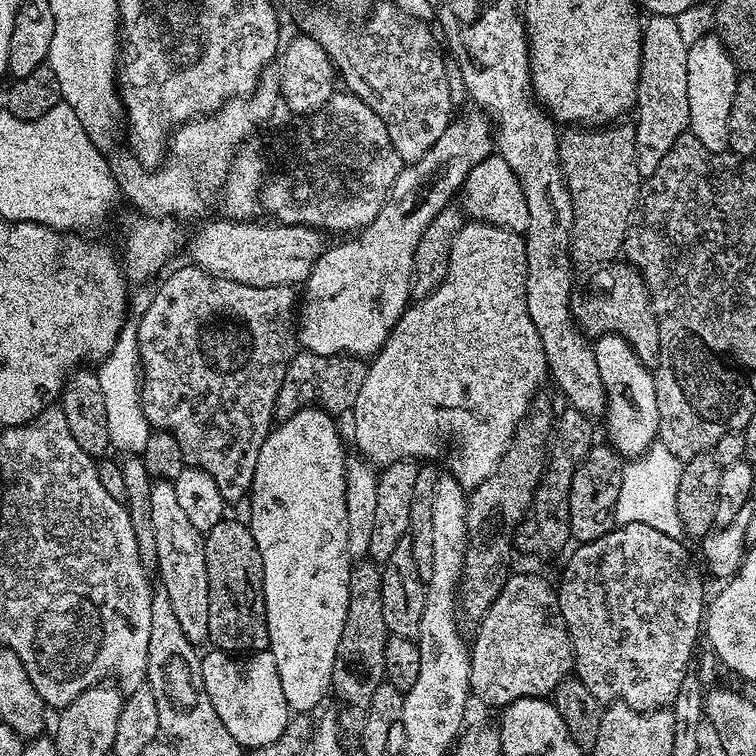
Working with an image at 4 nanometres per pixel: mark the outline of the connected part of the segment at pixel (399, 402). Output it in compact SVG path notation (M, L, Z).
M468 222L465 223L464 227L460 229L458 238L454 238L454 250L450 250L450 266L446 270L446 278L442 278L442 286L438 286L438 290L434 290L428 296L419 297L415 302L409 303L408 307L404 309L404 313L400 316L398 321L392 328L392 333L386 338L386 342L380 347L380 351L375 356L371 357L370 363L368 364L368 373L366 378L362 382L362 390L358 390L358 398L354 402L350 413L350 419L352 419L352 436L356 439L355 451L359 453L363 459L367 460L369 464L373 466L383 466L385 464L393 464L399 460L412 460L417 458L416 456L426 456L422 458L428 458L431 452L436 452L440 448L440 439L443 436L453 436L456 439L456 456L452 456L448 460L447 471L451 475L456 477L458 483L465 488L465 490L471 490L477 488L486 478L490 478L490 474L494 474L494 470L498 466L498 462L506 454L506 450L512 444L512 437L516 435L516 429L519 428L520 424L524 420L524 417L528 415L530 409L533 407L532 399L536 396L536 391L540 388L540 383L543 382L544 376L549 375L548 359L544 353L544 347L540 341L540 335L538 330L534 326L534 322L530 322L530 310L526 310L526 274L528 273L528 263L526 262L526 246L524 245L524 237L519 232L511 232L505 228L499 228L493 224L482 224L479 222Z

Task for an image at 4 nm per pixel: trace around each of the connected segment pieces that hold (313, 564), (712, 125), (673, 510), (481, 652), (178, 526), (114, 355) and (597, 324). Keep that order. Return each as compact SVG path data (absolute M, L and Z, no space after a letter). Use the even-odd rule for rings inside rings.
M319 406L299 408L293 416L283 417L262 442L262 450L258 450L258 466L254 470L250 493L250 501L252 500L250 527L254 534L254 542L258 542L258 554L262 554L262 570L264 571L268 651L274 654L274 663L278 666L278 678L282 681L282 691L285 692L286 702L293 713L308 712L316 707L319 709L325 703L323 700L330 696L334 674L334 654L338 650L338 638L342 638L342 626L346 622L346 606L350 602L348 583L353 561L349 557L346 542L346 451L344 452L344 444L340 441L340 432L332 420L335 420L333 413L326 412Z
M709 34L694 39L686 54L686 99L690 101L690 134L711 152L727 152L730 138L730 106L734 102L734 90L738 69L730 58L719 36Z
M658 442L641 456L629 459L624 465L622 490L618 490L615 523L642 522L654 526L654 530L662 530L662 534L670 534L670 538L681 539L684 527L682 518L678 518L678 478L682 478L683 469L682 461Z
M520 572L517 574L509 575L507 582L502 586L502 590L498 594L498 598L494 598L494 602L490 606L490 610L486 610L486 614L481 618L478 622L478 627L480 628L476 632L476 641L471 641L470 644L470 659L472 661L472 665L470 666L470 682L468 683L468 687L470 689L471 695L473 697L476 696L481 700L484 704L489 704L490 707L496 708L495 710L503 710L508 707L509 704L513 704L515 700L521 700L522 698L532 698L534 696L538 696L541 698L547 697L549 694L556 691L557 686L561 684L562 681L569 679L570 673L573 671L574 665L572 663L572 648L564 648L564 642L560 642L564 636L552 636L552 634L546 634L546 632L552 632L552 630L566 630L566 622L562 618L562 614L560 613L560 603L556 600L556 588L553 585L548 585L546 581L543 580L540 576L535 576L532 572ZM536 640L542 640L542 646L546 646L544 644L544 640L548 642L548 644L562 644L560 648L540 648L540 662L538 662L538 668L536 668Z
M156 480L150 490L150 515L154 518L154 539L158 542L158 562L155 571L160 572L159 587L170 594L170 606L182 626L182 634L197 646L209 643L210 586L206 578L206 554L204 536L194 530L174 494L170 480Z
M125 323L118 334L118 342L114 342L114 350L110 350L105 360L99 361L98 382L102 385L102 398L106 398L106 426L110 426L112 448L120 454L143 454L150 425L140 401L142 369L135 323Z
M612 262L607 267L608 272L600 276L601 284L597 292L589 296L577 295L573 299L573 317L580 331L589 338L609 334L626 338L644 365L654 370L660 361L660 331L642 274L627 262Z

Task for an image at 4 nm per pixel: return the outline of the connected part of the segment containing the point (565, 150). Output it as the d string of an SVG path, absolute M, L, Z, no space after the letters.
M613 122L607 126L572 126L559 133L560 173L570 190L574 206L572 227L572 259L577 265L591 260L615 261L621 255L624 238L628 234L630 217L633 215L642 177L636 157L635 123Z

